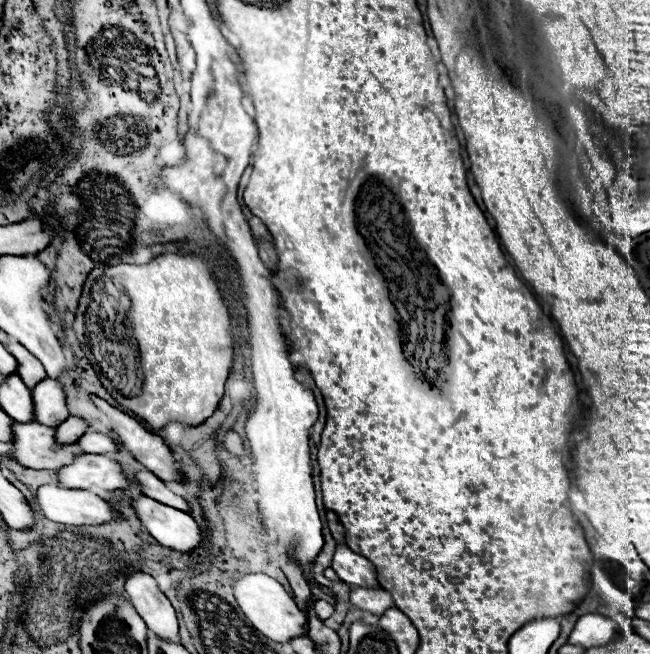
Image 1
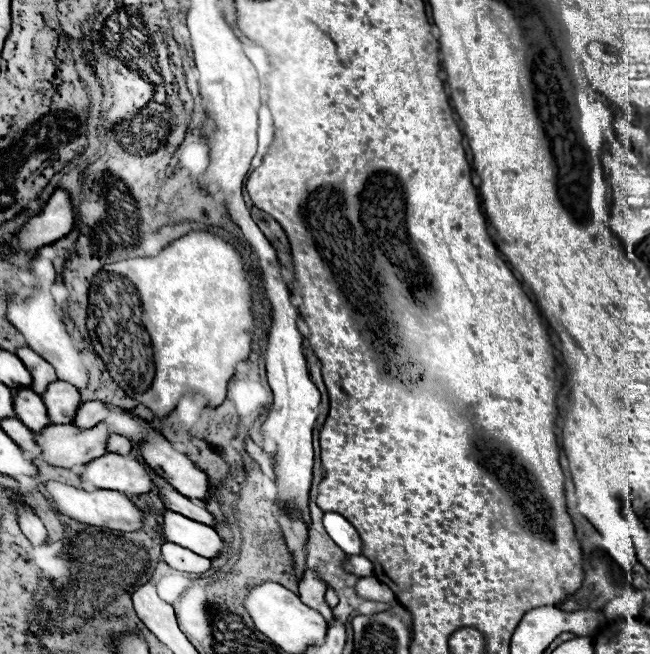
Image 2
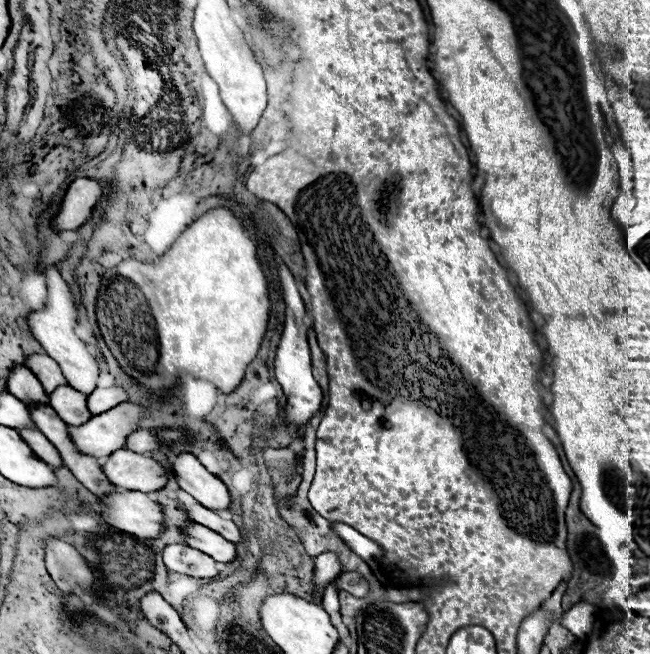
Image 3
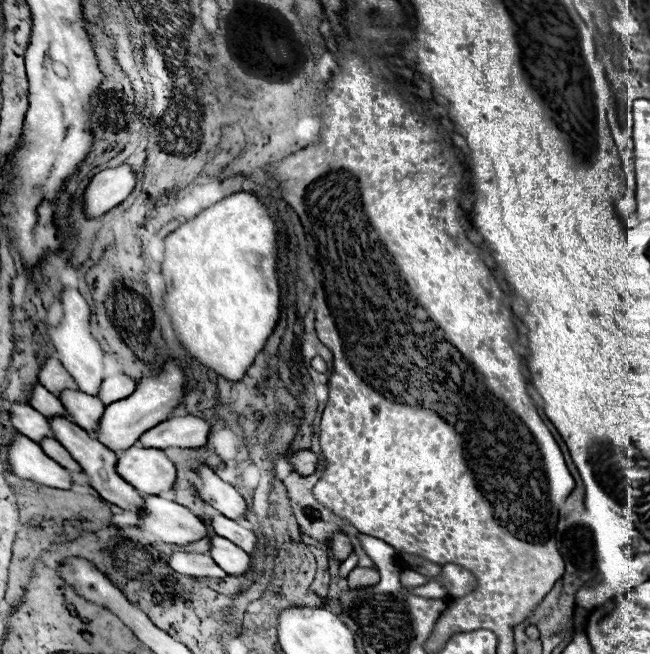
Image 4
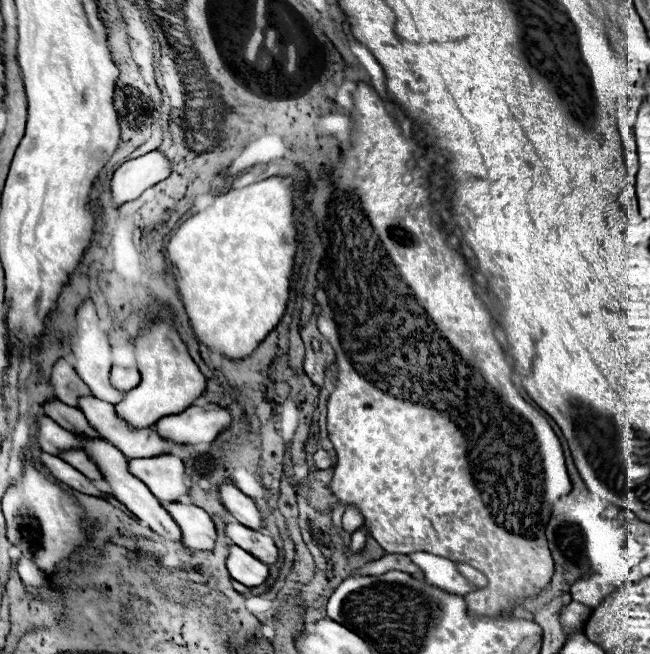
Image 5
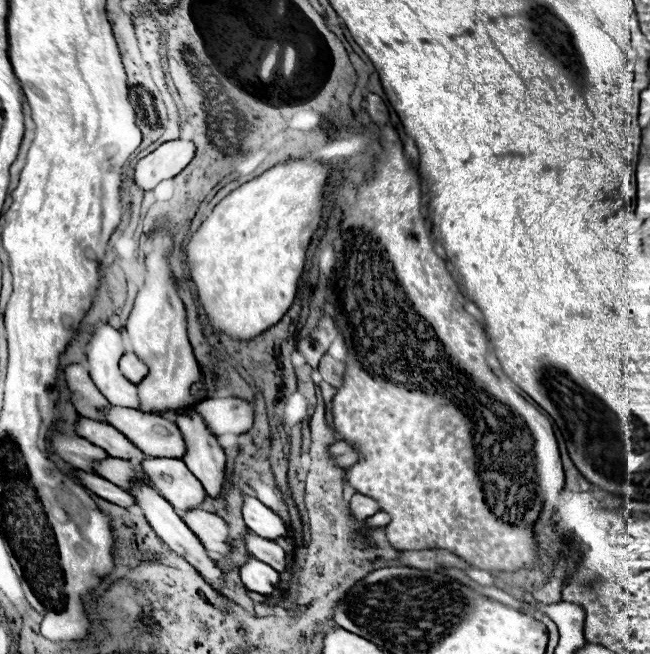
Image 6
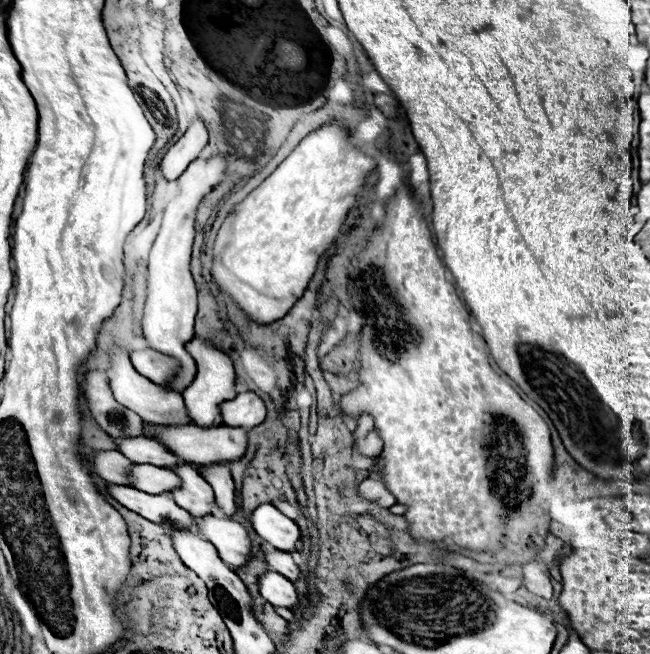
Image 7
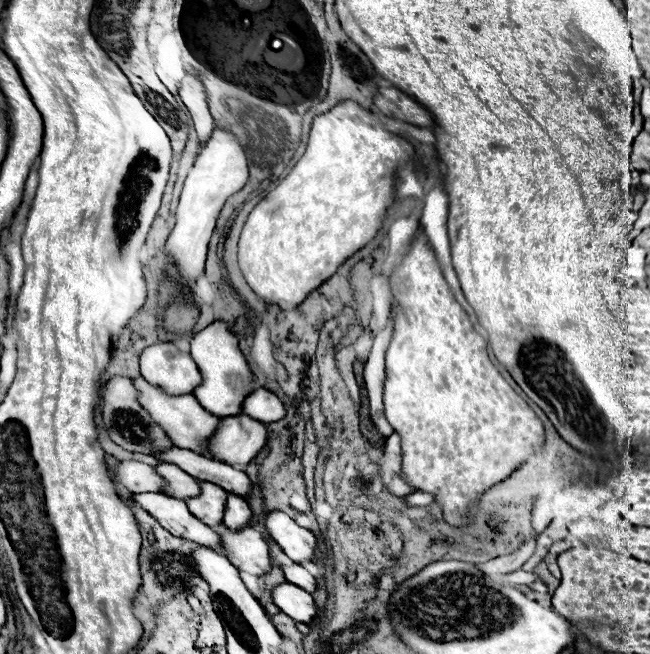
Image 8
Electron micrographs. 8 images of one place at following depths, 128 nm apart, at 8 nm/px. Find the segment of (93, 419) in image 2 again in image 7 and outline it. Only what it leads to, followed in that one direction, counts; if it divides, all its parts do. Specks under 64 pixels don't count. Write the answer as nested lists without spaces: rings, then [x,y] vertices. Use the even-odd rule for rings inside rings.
[[[144,348],[144,350],[136,350],[130,354],[132,366],[136,368],[138,374],[146,376],[148,380],[152,380],[154,384],[170,384],[176,376],[178,376],[178,366],[180,362],[172,356],[166,356],[158,350],[152,348]]]

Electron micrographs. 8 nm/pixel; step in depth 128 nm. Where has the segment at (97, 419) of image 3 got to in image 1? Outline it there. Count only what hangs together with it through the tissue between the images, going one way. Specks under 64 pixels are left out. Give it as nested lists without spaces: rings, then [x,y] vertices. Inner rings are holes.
[[[14,422],[12,430],[16,440],[10,458],[18,460],[26,468],[58,470],[70,464],[74,456],[84,454],[76,442],[56,444],[56,428],[42,426],[38,422]]]

